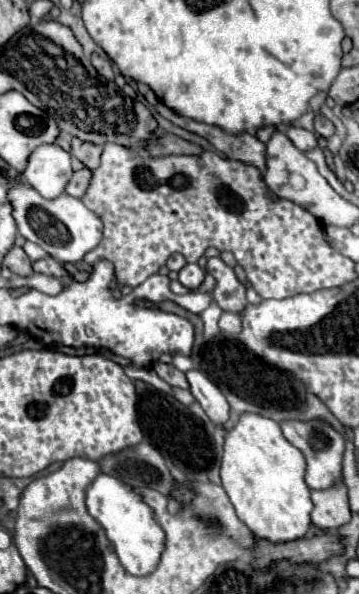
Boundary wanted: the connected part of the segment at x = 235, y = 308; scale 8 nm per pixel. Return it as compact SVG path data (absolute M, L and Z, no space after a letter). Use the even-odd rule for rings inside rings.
M209 292L211 294L211 300L221 306L221 310L225 312L235 312L235 314L241 314L243 308L247 306L247 298L223 298L221 294L217 292Z

